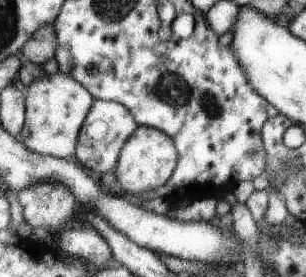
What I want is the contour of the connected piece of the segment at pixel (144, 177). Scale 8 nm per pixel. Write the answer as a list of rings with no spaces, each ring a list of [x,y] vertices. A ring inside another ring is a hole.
[[[138,124],[138,129],[126,141],[118,155],[117,166],[114,169],[116,183],[121,194],[128,198],[142,195],[144,191],[154,191],[169,181],[177,165],[177,149],[173,140],[164,132]]]

